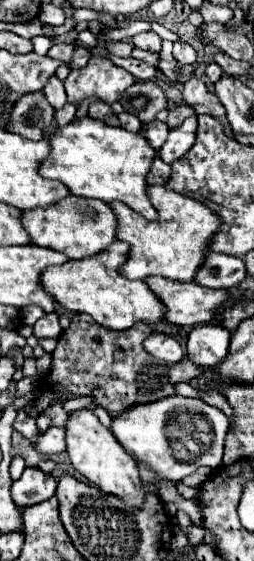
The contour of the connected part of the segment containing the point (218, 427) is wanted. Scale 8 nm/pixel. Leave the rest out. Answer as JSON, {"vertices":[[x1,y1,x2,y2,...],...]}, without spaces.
{"vertices":[[170,396,158,402,132,406,120,418,112,420,116,440,172,482,190,476,200,466,218,468,222,464,228,426,228,418,218,408,208,406,198,398,184,396]]}

